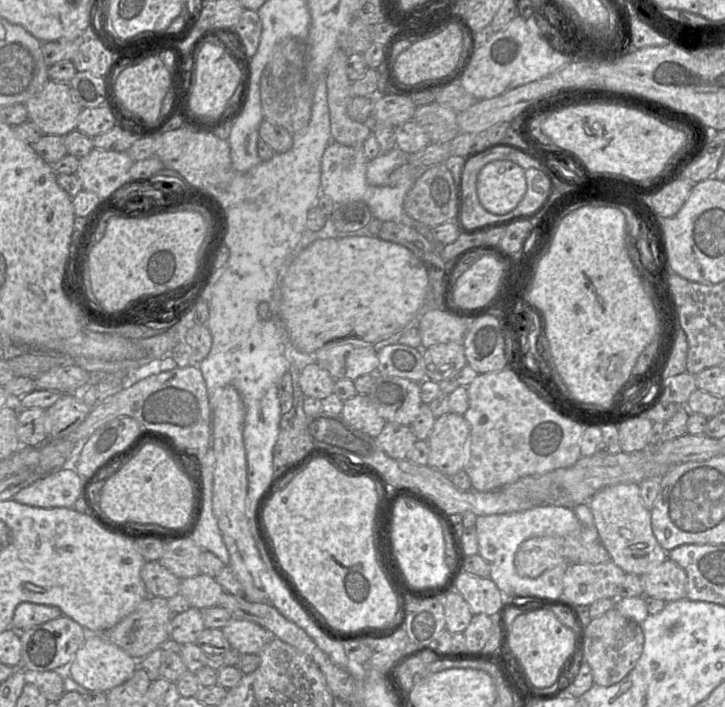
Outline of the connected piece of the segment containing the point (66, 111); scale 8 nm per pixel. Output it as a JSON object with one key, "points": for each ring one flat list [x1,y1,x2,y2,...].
{"points":[[49,80,25,103,28,118,43,134,65,136,77,127,83,109,72,97,68,83]]}

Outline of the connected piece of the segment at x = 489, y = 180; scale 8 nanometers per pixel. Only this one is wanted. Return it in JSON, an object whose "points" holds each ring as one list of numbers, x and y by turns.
{"points":[[508,160,487,164,477,178,477,195,493,215,506,215,522,201,527,191,525,170]]}

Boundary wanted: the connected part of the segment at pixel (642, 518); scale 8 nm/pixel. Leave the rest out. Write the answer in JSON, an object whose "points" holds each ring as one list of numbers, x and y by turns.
{"points":[[619,483,598,491,588,502,594,517,594,525,610,559,625,573,641,576,652,571,667,557,667,552,658,543,648,509,640,495,640,485]]}

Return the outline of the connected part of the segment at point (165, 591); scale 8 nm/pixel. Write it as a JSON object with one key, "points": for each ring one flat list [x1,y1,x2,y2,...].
{"points":[[158,561,146,562,141,578,150,596,169,599,179,593,181,580]]}

